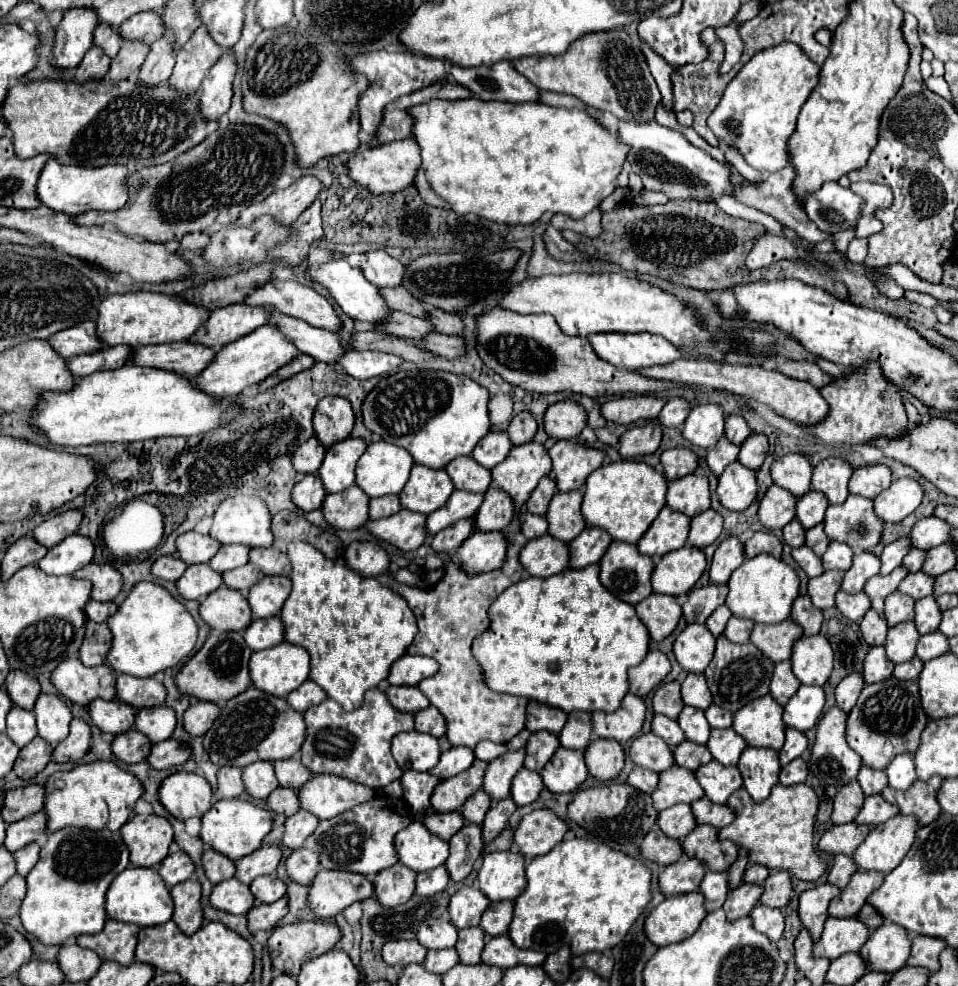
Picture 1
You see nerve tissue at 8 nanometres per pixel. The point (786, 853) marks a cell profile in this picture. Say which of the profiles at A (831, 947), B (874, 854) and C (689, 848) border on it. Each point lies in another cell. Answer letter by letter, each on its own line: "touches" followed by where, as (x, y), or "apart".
A: apart
B: apart
C: touches (727, 840)

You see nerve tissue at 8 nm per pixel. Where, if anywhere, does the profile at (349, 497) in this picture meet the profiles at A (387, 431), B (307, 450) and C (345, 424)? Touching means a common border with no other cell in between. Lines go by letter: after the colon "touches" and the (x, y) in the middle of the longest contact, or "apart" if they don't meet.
A: apart
B: apart
C: apart

